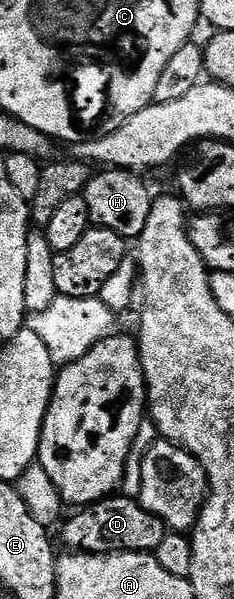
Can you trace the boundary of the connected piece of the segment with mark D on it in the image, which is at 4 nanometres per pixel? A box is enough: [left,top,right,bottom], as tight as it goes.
[62,495,167,553]

